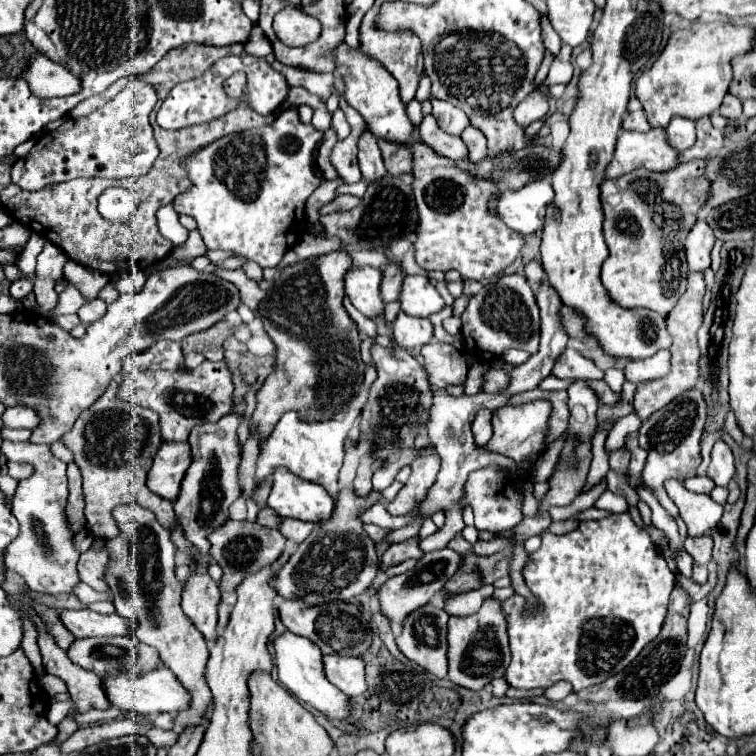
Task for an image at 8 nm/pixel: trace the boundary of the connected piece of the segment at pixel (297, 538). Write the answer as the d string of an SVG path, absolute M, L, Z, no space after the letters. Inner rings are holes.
M286 518L284 520L284 528L280 528L280 532L286 536L287 542L285 552L289 555L294 554L294 546L298 546L314 528L316 524L308 524L302 520L294 520L294 518Z

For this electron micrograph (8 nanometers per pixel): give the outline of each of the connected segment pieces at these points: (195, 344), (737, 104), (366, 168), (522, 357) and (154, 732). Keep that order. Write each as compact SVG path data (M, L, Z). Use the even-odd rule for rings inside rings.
M228 320L218 322L216 326L202 330L200 334L190 334L182 342L184 352L202 352L206 360L222 360L224 358L224 340L234 332L234 326L228 324Z
M728 94L724 98L722 106L720 106L720 114L724 118L740 118L742 116L742 100L736 98L736 96L732 96L732 94Z
M368 130L362 134L358 148L360 148L358 162L360 162L360 170L362 170L364 180L368 184L372 184L372 182L384 178L386 176L386 168L384 168L384 162L382 162L378 140Z
M516 348L506 350L502 356L502 360L510 362L510 364L524 364L528 358L530 358L530 354L526 350L516 350Z
M150 726L150 730L146 732L146 736L148 736L148 740L156 746L156 748L170 748L174 742L176 742L176 732L172 732L172 730L162 730L162 728L158 728L158 726Z

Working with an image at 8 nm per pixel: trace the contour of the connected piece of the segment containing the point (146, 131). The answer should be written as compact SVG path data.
M132 78L128 86L106 106L90 116L66 120L54 132L46 132L38 138L32 150L12 164L12 182L22 190L36 192L44 186L76 180L80 176L100 176L102 180L140 178L150 172L158 158L158 146L154 140L148 116L156 106L156 90L152 84Z

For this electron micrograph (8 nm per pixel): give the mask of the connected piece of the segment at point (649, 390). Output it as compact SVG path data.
M688 272L688 290L684 292L684 296L678 300L676 308L666 318L668 320L668 332L670 332L670 336L674 340L672 348L670 348L670 352L672 352L672 370L664 378L638 384L638 390L634 394L634 414L640 420L646 420L650 414L654 414L662 406L666 406L672 398L680 396L684 390L694 388L696 382L698 382L700 348L698 348L696 332L702 326L702 296L704 296L704 290L706 290L704 274L700 274L700 272Z

